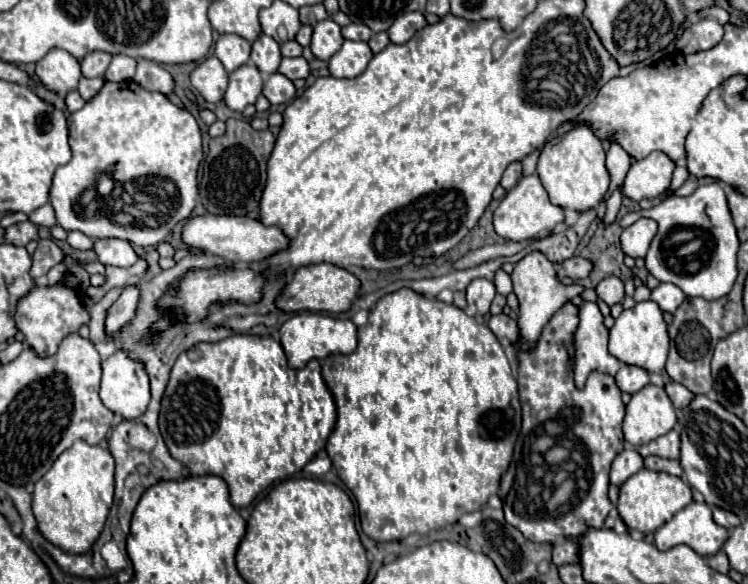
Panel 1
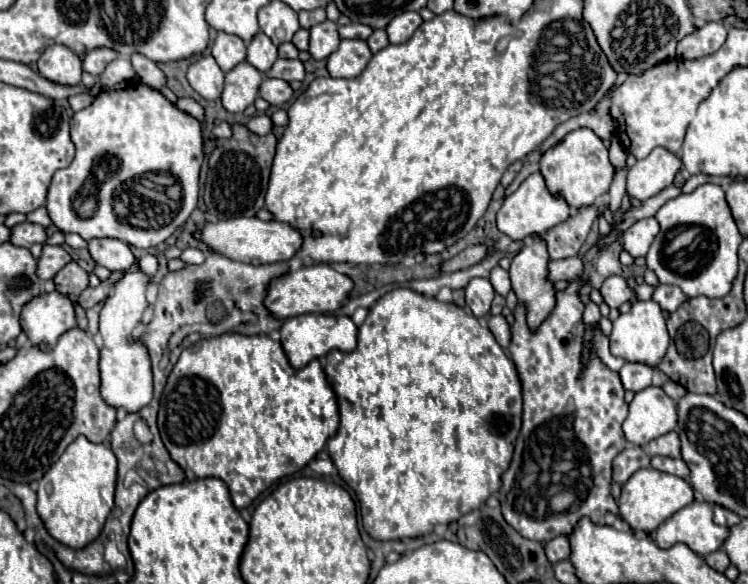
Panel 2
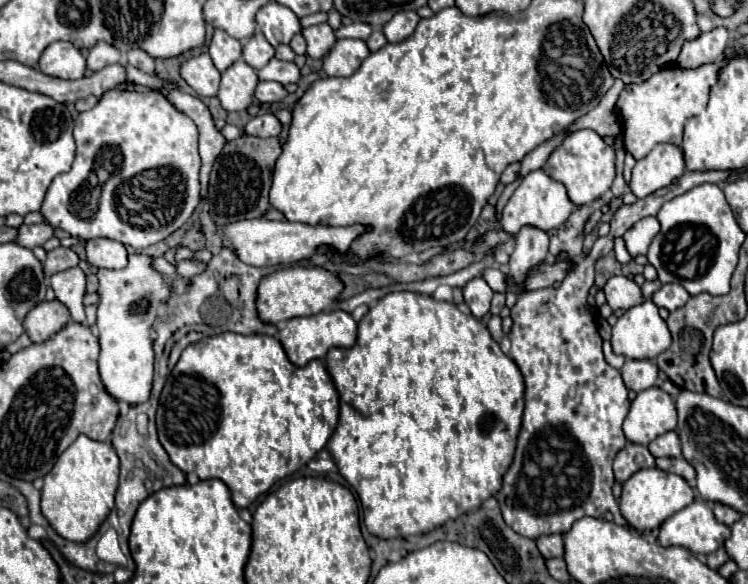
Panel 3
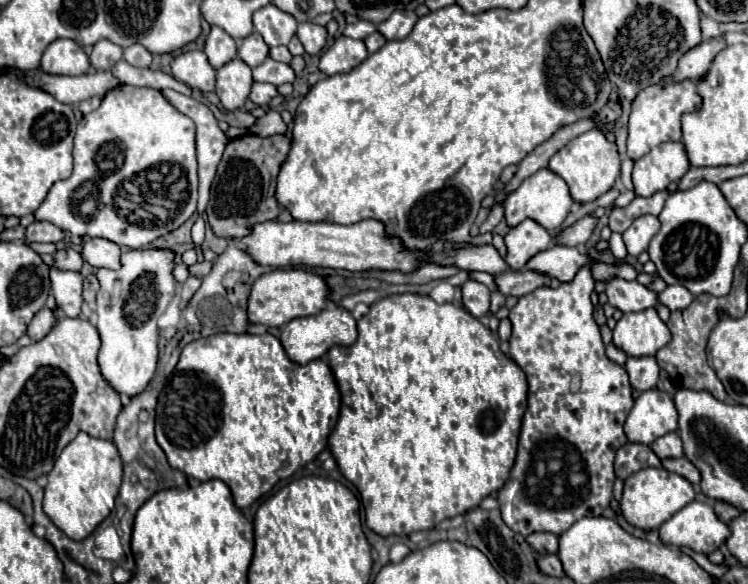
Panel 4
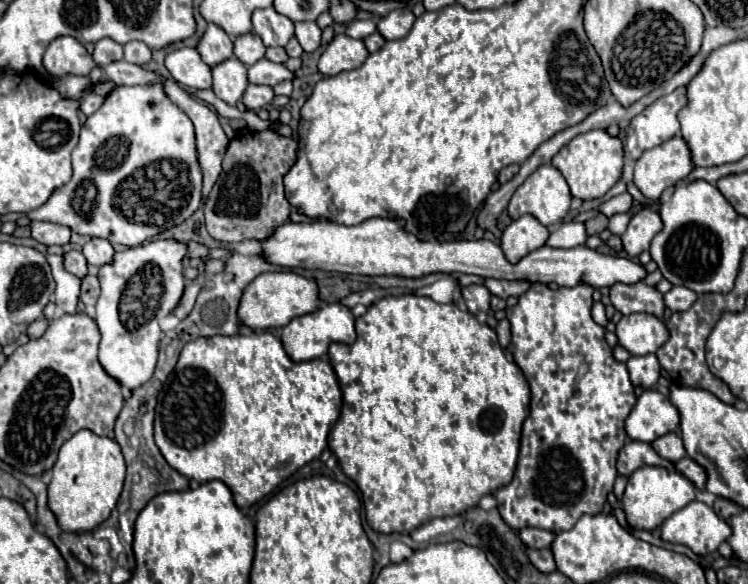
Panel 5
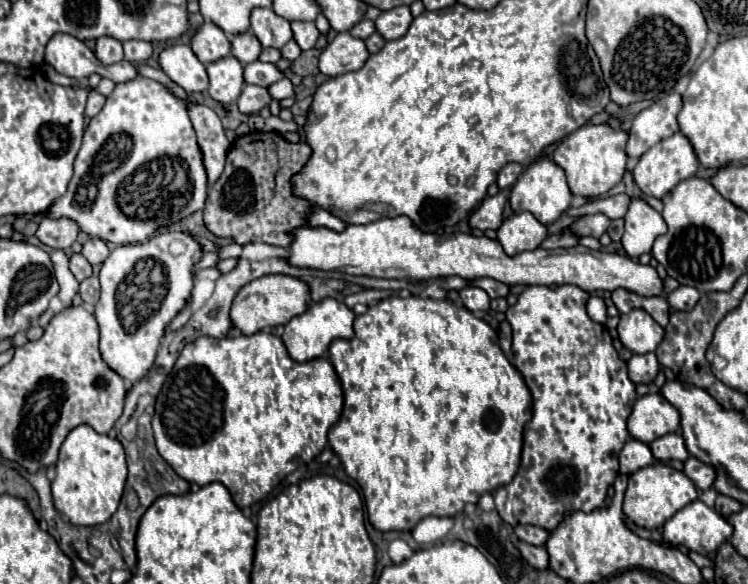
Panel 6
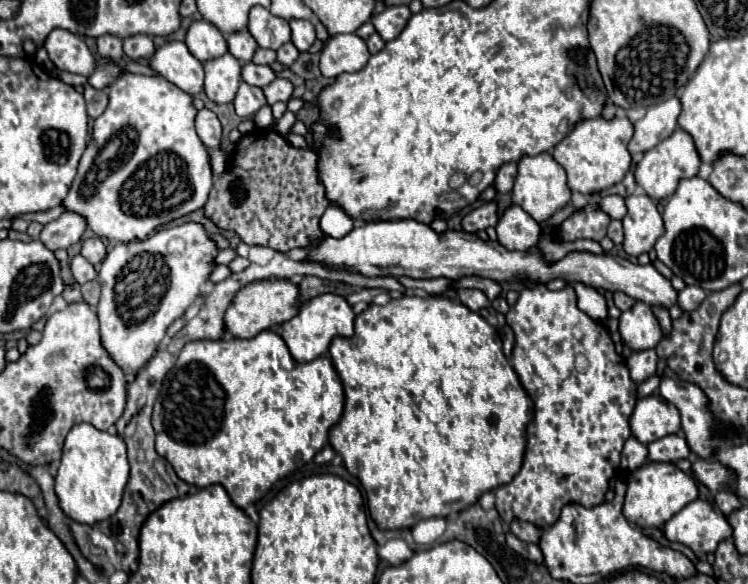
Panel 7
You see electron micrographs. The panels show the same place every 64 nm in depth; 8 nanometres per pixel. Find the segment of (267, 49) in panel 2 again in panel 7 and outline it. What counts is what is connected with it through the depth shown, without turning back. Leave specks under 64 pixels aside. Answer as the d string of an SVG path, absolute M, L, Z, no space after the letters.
M240 30L240 32L234 32L226 38L228 42L228 52L238 58L238 60L244 60L244 62L250 62L252 60L252 54L256 52L258 44L256 40L252 38L252 34L248 30Z

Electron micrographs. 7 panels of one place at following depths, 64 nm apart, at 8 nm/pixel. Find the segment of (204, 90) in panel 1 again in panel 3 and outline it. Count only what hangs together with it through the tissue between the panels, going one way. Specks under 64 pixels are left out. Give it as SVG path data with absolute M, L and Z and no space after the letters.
M208 54L192 56L180 64L180 76L192 86L200 96L216 96L220 84L220 72L214 68Z

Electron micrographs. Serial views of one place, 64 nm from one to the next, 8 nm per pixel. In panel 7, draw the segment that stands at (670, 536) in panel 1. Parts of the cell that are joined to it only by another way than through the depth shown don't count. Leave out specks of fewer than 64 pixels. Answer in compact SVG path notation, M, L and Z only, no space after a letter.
M698 498L666 522L664 536L670 542L688 546L696 556L706 556L714 552L722 540L732 536L732 528L724 514Z

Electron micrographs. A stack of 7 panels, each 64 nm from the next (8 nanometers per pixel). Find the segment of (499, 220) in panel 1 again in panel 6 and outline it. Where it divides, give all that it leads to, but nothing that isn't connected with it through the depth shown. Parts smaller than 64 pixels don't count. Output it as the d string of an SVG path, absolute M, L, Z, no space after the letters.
M542 156L538 160L530 162L510 192L512 210L514 212L530 212L542 224L552 224L554 220L558 220L562 216L562 212L570 206L570 198L572 198L572 192L566 184L564 170L548 156Z

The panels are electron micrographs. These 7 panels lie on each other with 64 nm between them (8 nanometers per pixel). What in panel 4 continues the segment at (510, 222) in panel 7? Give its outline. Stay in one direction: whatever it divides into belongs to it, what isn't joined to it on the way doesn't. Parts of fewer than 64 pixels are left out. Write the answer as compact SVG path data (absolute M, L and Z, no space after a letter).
M530 218L510 228L510 232L504 236L504 242L508 248L506 262L512 270L522 270L530 256L552 246L552 238L548 230Z

